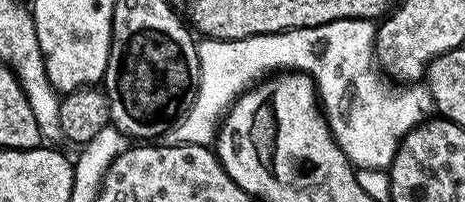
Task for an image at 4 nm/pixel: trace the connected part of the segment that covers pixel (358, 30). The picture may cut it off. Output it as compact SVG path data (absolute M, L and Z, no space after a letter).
M337 20L311 28L293 28L287 32L254 36L250 40L236 40L233 43L210 37L201 39L197 43L196 98L185 118L167 132L167 141L209 147L217 139L220 123L232 103L231 52L242 60L251 56L250 65L246 68L246 76L250 82L275 70L310 77L314 81L314 91L318 93L326 125L355 169L367 168L370 172L377 168L389 169L402 139L423 123L435 111L435 107L430 89L425 83L410 82L399 86L387 79L374 55L375 31L375 25L369 20Z

